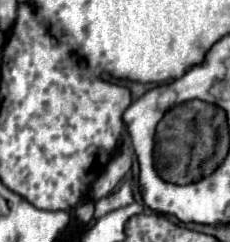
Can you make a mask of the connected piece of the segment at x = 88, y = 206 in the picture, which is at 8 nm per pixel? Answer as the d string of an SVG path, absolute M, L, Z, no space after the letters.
M85 202L85 204L81 204L81 206L75 208L75 220L79 224L91 222L91 218L93 218L93 202Z

